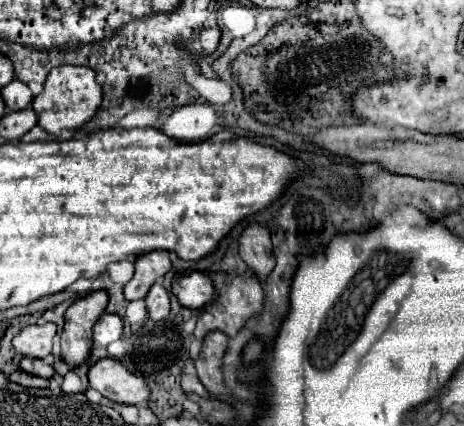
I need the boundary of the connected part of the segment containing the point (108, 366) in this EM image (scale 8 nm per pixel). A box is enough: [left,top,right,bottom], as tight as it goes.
[89,358,149,404]

